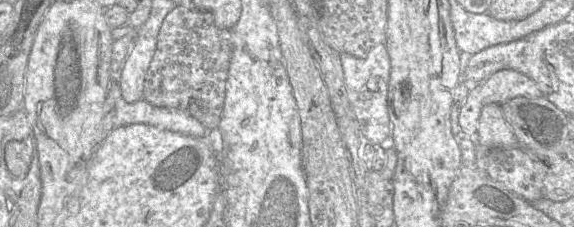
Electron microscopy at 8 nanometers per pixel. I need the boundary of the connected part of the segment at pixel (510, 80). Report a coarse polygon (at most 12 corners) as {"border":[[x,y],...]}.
{"border":[[502,69],[470,89],[459,113],[474,138],[482,108],[543,93],[527,75]]}

